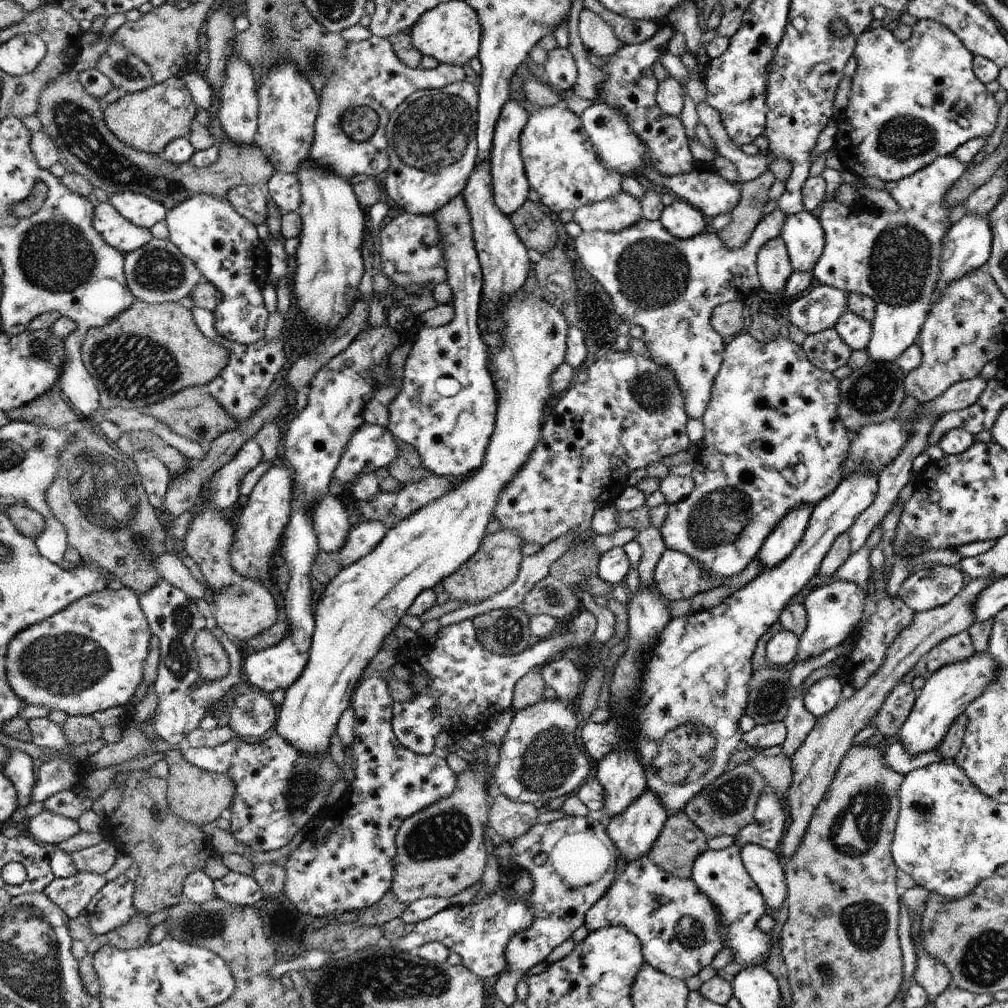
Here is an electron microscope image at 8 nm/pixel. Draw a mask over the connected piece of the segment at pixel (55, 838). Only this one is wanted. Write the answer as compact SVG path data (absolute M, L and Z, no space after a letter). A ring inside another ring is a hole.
M44 809L29 819L26 832L37 843L56 845L81 831L78 821Z

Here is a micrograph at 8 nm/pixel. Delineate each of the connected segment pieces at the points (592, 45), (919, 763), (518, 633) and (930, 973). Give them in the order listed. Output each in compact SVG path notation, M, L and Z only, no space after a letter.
M584 8L580 12L578 22L578 36L589 54L601 58L609 57L624 46L615 35L614 29L606 24L599 14Z
M902 741L894 742L886 746L883 761L896 772L905 775L917 768L928 766L929 764L940 762L943 759L939 746L926 752L913 755Z
M520 607L492 609L472 619L479 643L493 653L515 655L534 643L529 616Z
M922 945L916 946L917 962L913 974L914 980L927 992L929 1002L940 996L950 984L950 971L938 960L932 958Z

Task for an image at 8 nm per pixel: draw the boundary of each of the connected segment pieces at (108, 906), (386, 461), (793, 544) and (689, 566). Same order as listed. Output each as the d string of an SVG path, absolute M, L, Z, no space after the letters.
M126 875L106 883L84 912L90 918L90 928L96 934L105 935L128 924L138 914L132 903L133 894L134 882L128 880Z
M364 423L352 435L348 450L335 468L334 477L342 483L348 496L347 484L362 473L372 473L378 468L388 468L400 456L400 444L387 428Z
M800 505L794 507L778 524L778 527L767 536L762 550L757 555L762 566L762 572L778 566L798 546L813 508L816 505Z
M666 549L654 571L655 586L669 601L692 598L728 583L728 578L712 576L688 553Z

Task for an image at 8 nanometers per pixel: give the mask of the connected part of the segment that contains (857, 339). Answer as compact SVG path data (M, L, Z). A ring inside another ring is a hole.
M848 310L839 316L833 327L852 351L867 348L871 337L871 322L869 320L860 318Z

